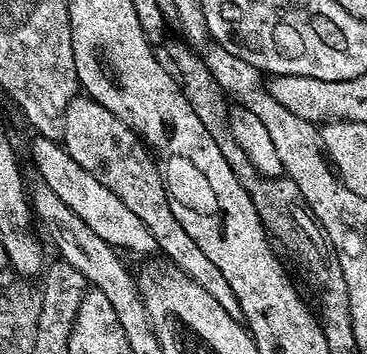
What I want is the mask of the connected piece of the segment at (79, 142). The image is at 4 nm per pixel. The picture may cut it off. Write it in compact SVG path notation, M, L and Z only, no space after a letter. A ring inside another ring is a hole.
M78 96L71 100L71 104L67 104L63 145L71 160L76 160L84 170L91 172L99 184L111 188L111 192L115 192L115 196L119 196L119 200L123 200L123 204L127 204L127 208L131 208L131 212L135 212L135 216L147 224L147 232L155 236L158 251L162 255L165 253L172 265L191 276L191 280L205 286L207 292L211 292L211 296L215 296L215 300L219 300L229 314L240 315L237 297L231 290L231 284L227 284L223 272L219 272L213 261L199 249L199 244L187 236L183 224L175 220L169 193L165 191L165 181L161 178L154 155L130 126L123 124L119 116L111 116L111 112L107 112L107 108L103 108L103 104L95 99Z

